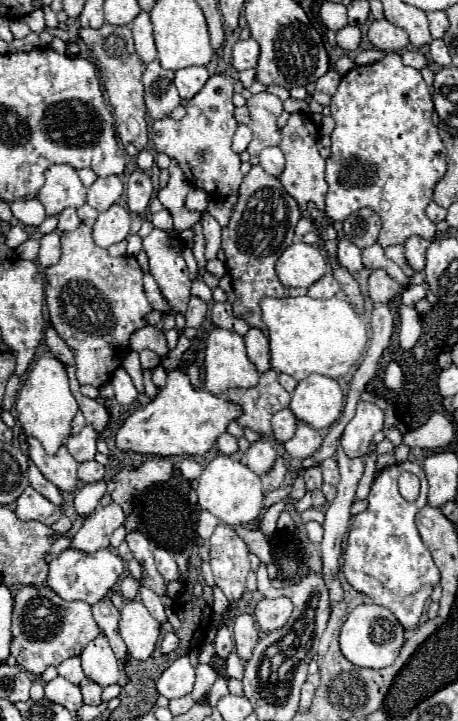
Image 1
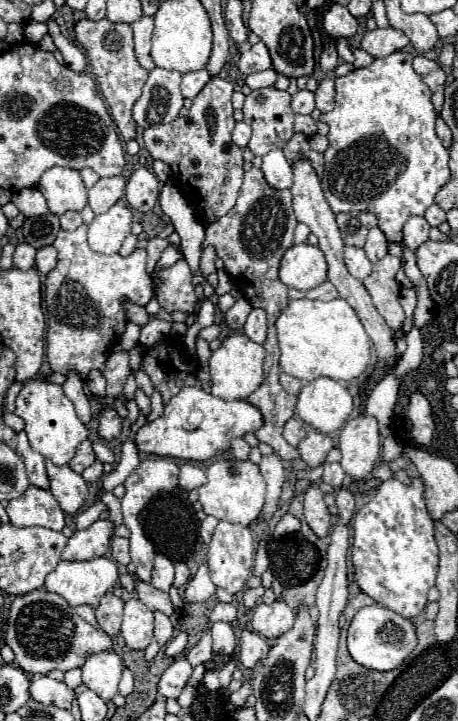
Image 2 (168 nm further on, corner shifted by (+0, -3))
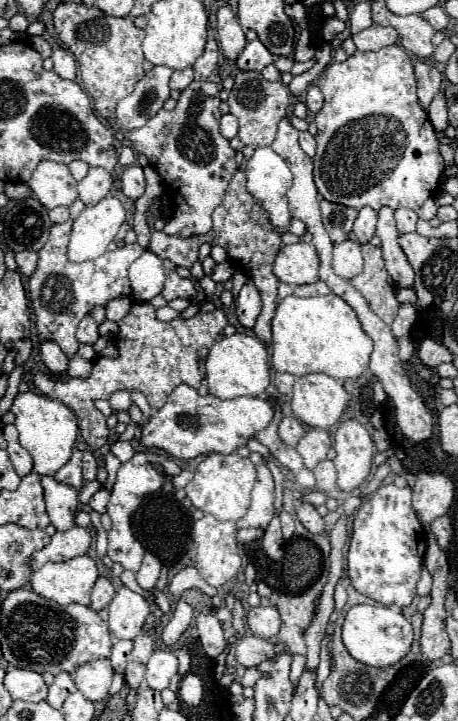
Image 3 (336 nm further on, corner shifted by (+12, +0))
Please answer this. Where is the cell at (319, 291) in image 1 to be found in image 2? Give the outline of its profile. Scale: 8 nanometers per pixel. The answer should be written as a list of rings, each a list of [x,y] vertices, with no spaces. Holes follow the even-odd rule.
[[[324,281],[322,285],[310,289],[310,291],[306,293],[306,297],[308,297],[308,299],[318,299],[318,301],[332,301],[332,299],[338,297],[338,291],[336,291],[336,287],[334,287],[330,281]]]

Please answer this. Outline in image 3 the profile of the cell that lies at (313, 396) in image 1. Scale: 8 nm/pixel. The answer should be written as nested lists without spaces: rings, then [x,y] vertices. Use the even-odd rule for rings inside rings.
[[[306,374],[296,378],[292,392],[294,416],[312,428],[334,426],[348,404],[348,394],[336,378],[326,374]]]

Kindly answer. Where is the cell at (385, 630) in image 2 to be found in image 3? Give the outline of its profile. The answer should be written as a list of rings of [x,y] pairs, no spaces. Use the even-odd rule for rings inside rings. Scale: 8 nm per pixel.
[[[384,604],[352,606],[342,626],[342,640],[344,640],[346,650],[358,662],[368,664],[368,666],[392,666],[400,662],[410,652],[412,638],[414,638],[412,624],[404,618],[404,614]]]

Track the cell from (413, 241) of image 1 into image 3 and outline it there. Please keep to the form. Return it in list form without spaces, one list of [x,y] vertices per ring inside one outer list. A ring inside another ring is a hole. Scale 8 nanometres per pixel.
[[[398,208],[394,210],[394,218],[396,218],[396,228],[400,234],[406,232],[416,232],[416,222],[418,222],[418,214],[414,210],[408,208]]]

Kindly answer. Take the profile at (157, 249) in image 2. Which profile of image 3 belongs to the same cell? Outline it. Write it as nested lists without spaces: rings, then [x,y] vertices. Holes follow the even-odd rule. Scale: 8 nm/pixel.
[[[208,80],[192,82],[188,88],[184,88],[184,92],[180,92],[180,98],[178,98],[174,110],[168,112],[162,108],[142,128],[128,132],[128,140],[132,142],[132,148],[136,152],[148,156],[150,166],[156,168],[156,172],[162,176],[162,180],[166,184],[166,198],[170,200],[172,216],[168,218],[164,232],[170,236],[190,238],[190,236],[206,234],[212,228],[212,212],[222,202],[226,186],[228,186],[230,178],[234,176],[234,172],[238,170],[236,162],[234,162],[234,150],[230,148],[228,140],[220,134],[220,128],[218,128],[218,122],[222,116],[218,110],[218,106],[221,104],[218,94],[220,94],[220,88],[214,82],[208,82]]]

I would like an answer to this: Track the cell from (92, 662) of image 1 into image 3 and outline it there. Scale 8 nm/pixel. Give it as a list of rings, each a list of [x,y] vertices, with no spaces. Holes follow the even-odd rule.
[[[94,660],[84,666],[80,666],[74,674],[74,684],[76,688],[90,700],[90,702],[100,702],[108,696],[108,688],[114,676],[110,660]]]

